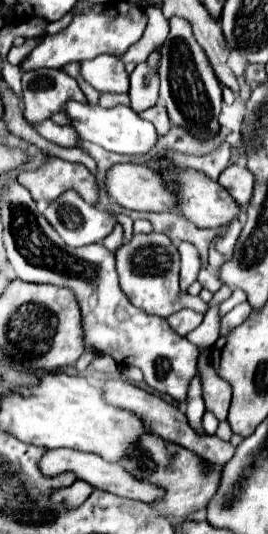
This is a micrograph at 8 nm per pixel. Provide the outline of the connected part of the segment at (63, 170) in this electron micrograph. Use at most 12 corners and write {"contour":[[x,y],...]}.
{"contour":[[49,158],[21,172],[33,200],[75,190],[97,204],[93,174],[83,164]]}

